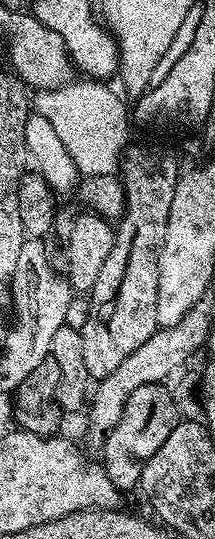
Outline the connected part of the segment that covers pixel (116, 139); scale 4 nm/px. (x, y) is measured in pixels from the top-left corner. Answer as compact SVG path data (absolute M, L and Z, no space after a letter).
M74 80L57 89L38 91L33 98L33 108L50 121L80 175L105 174L118 163L126 149L129 122L131 123L129 108L123 102L124 97L116 89L113 91L107 87L109 85L106 83L97 80L81 81L85 82Z

